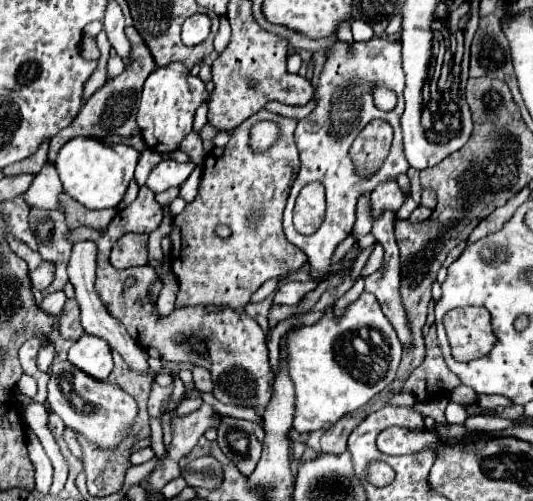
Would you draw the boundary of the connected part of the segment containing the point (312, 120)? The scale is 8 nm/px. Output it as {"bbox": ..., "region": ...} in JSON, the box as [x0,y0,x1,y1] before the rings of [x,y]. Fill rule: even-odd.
{"bbox":[284,38,408,276],"region":[[[372,38],[366,42],[352,42],[352,44],[344,40],[334,40],[326,48],[326,62],[324,62],[322,74],[318,78],[316,94],[314,94],[314,98],[318,100],[316,108],[306,118],[298,120],[298,128],[294,132],[294,142],[298,146],[302,166],[292,184],[288,204],[284,210],[284,234],[288,242],[298,246],[308,256],[310,270],[314,276],[328,274],[330,256],[334,254],[334,248],[352,232],[352,226],[356,222],[358,198],[366,192],[372,192],[382,182],[396,180],[400,174],[408,170],[408,162],[402,152],[402,130],[400,130],[400,116],[404,112],[402,90],[404,90],[404,72],[402,72],[402,56],[400,56],[398,42],[388,42],[386,38]],[[376,84],[396,92],[398,104],[394,110],[384,112],[376,108],[374,96],[372,96],[372,90]],[[374,118],[382,118],[394,128],[394,140],[392,140],[392,148],[384,166],[370,180],[362,180],[354,172],[354,166],[348,158],[348,148],[352,146],[358,132],[362,132],[362,128]],[[314,180],[326,188],[326,216],[314,234],[304,236],[296,232],[292,226],[292,208],[294,208],[294,200],[298,192]]]}

